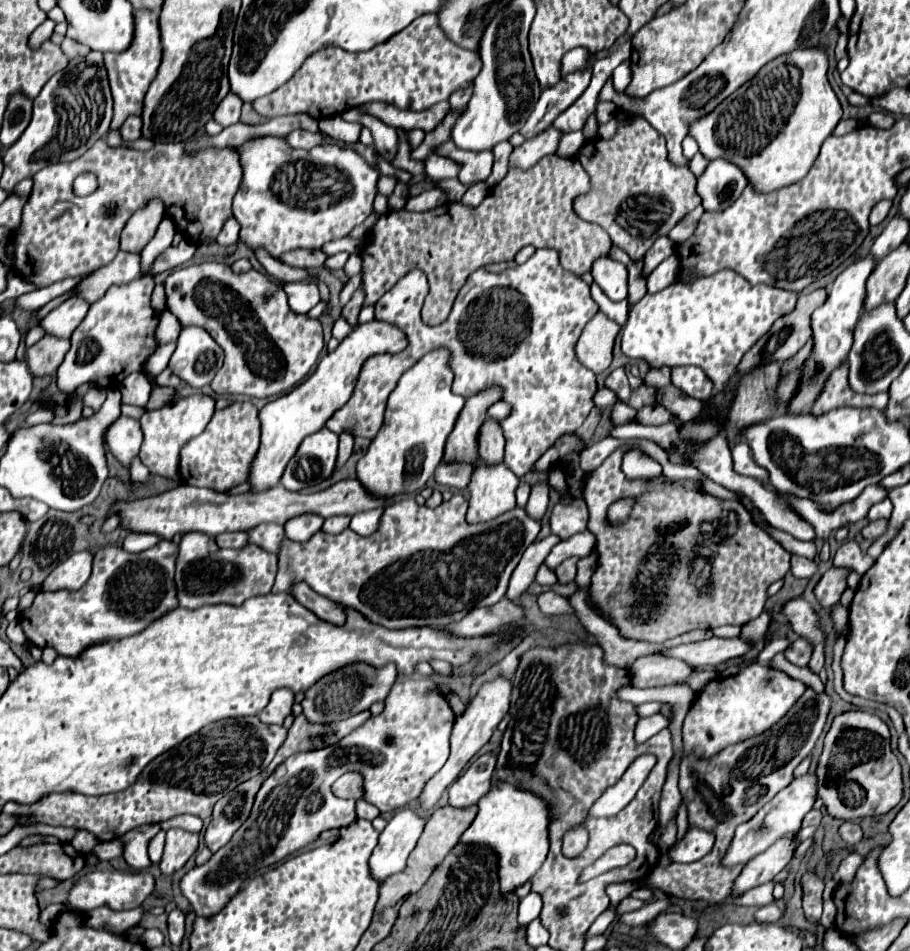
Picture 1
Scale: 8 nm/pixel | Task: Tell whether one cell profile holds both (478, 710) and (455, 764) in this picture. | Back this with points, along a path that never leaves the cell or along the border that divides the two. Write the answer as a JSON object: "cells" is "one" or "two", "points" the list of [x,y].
{"cells":"one","points":[[470,741]]}

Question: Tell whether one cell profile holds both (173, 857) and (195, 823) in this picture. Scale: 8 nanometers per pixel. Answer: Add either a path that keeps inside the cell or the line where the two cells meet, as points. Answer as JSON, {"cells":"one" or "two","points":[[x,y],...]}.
{"cells":"two","points":[[165,833],[168,830],[171,830],[172,828],[181,828],[187,830],[188,832],[198,833]]}

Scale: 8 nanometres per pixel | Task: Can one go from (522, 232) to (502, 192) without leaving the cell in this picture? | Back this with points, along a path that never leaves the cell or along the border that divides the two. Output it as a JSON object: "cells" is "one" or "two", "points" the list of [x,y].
{"cells":"one","points":[[515,227]]}

